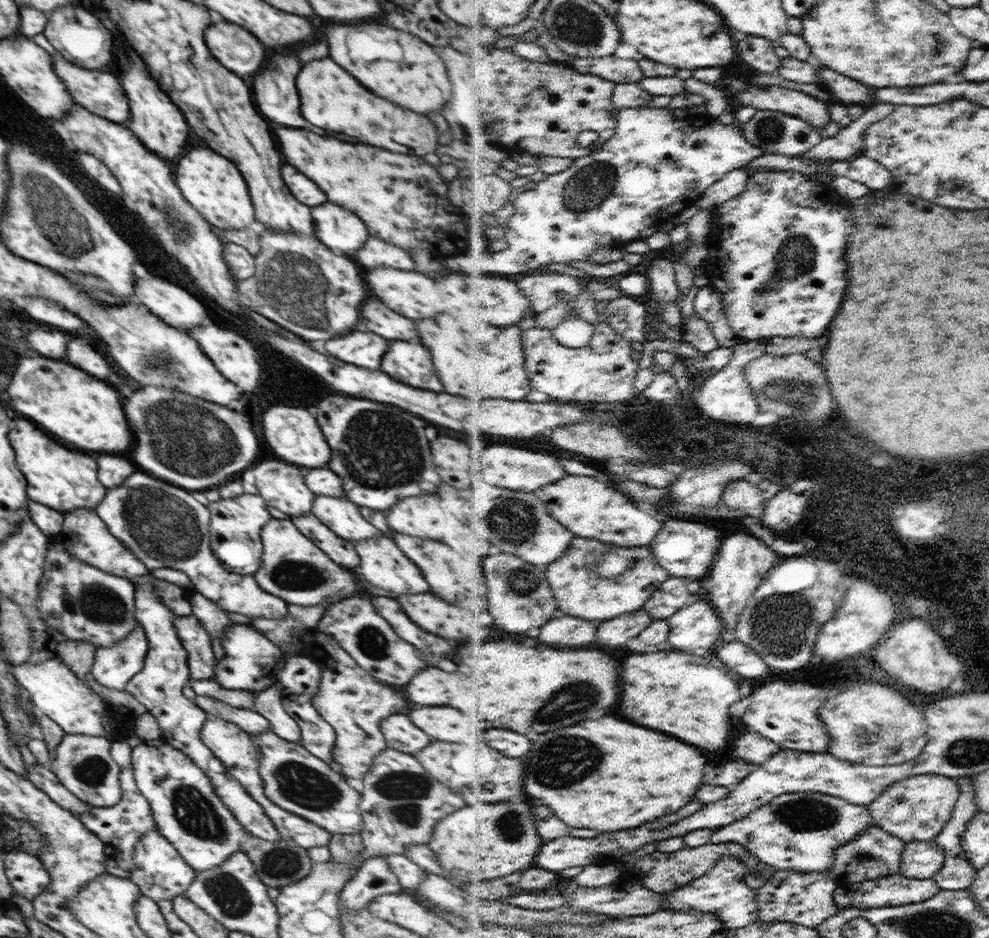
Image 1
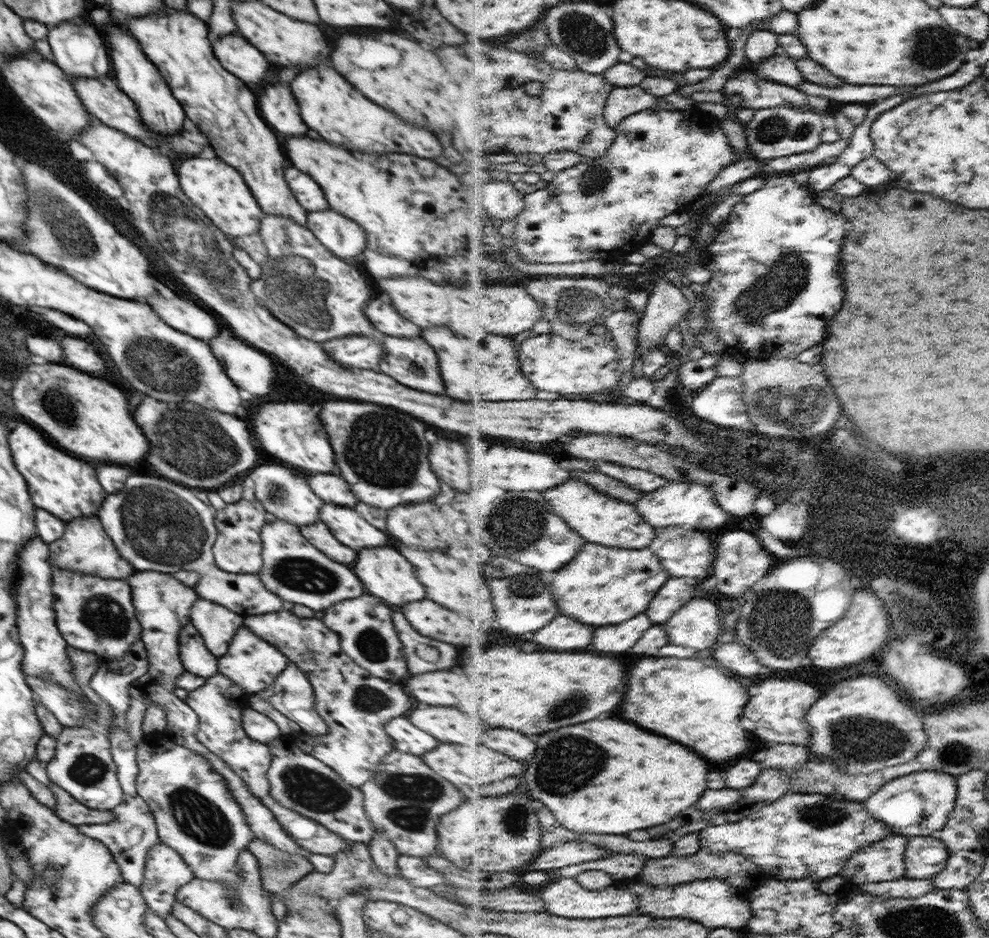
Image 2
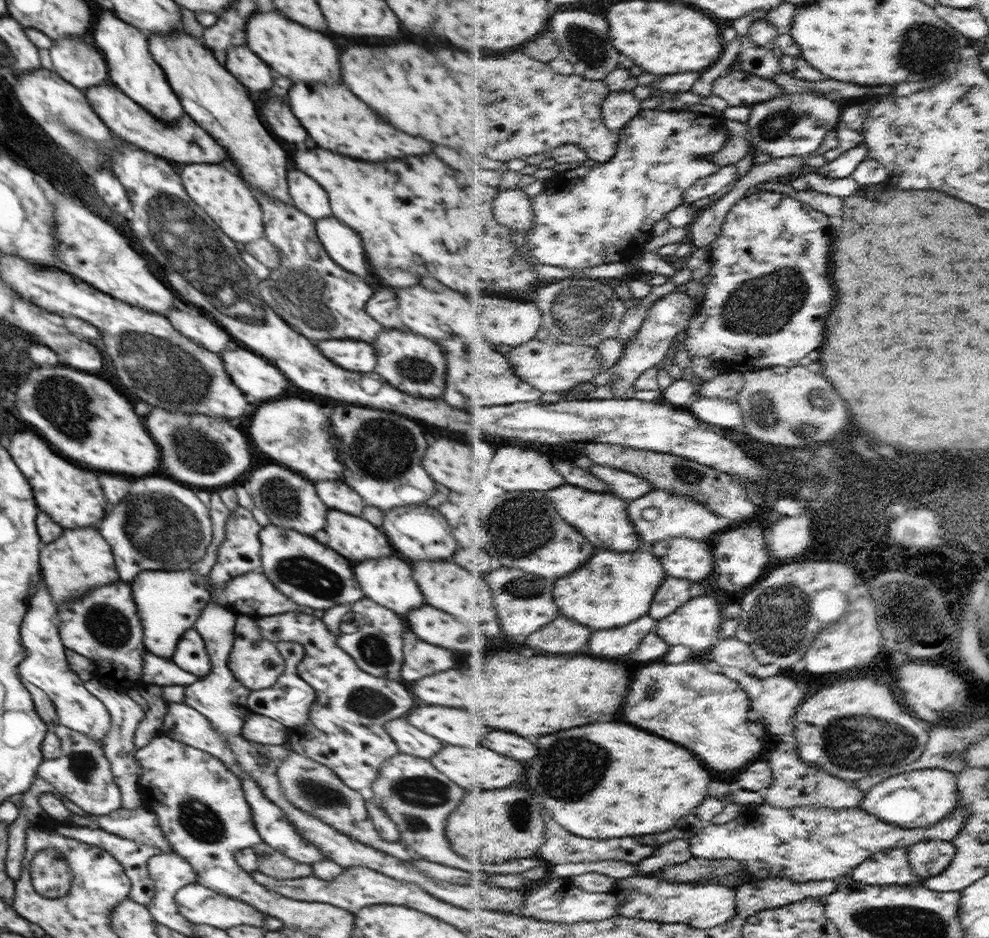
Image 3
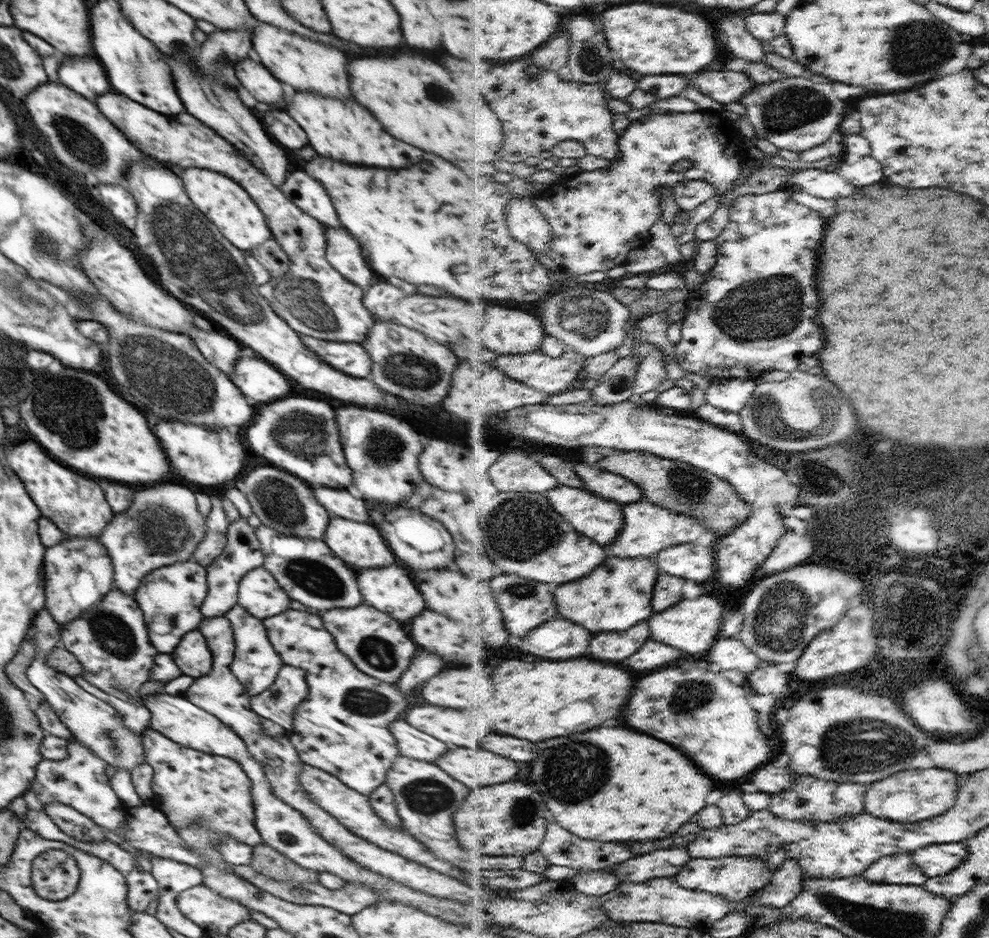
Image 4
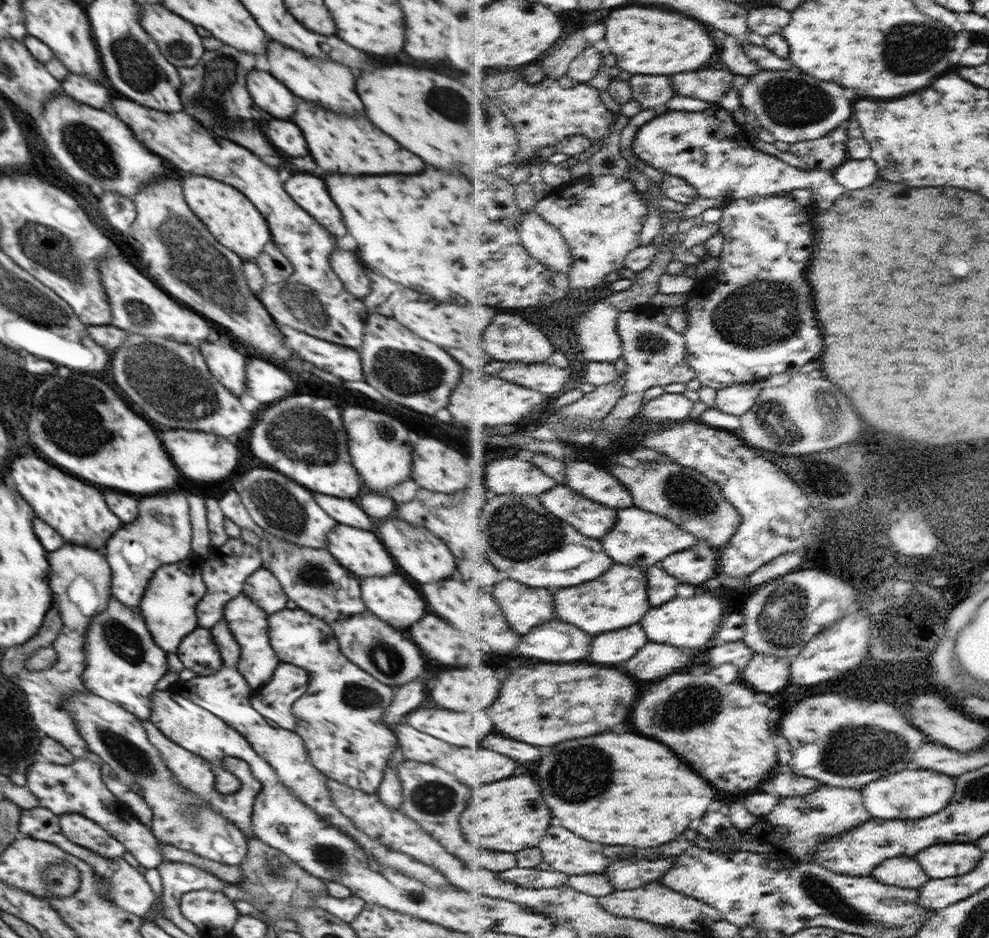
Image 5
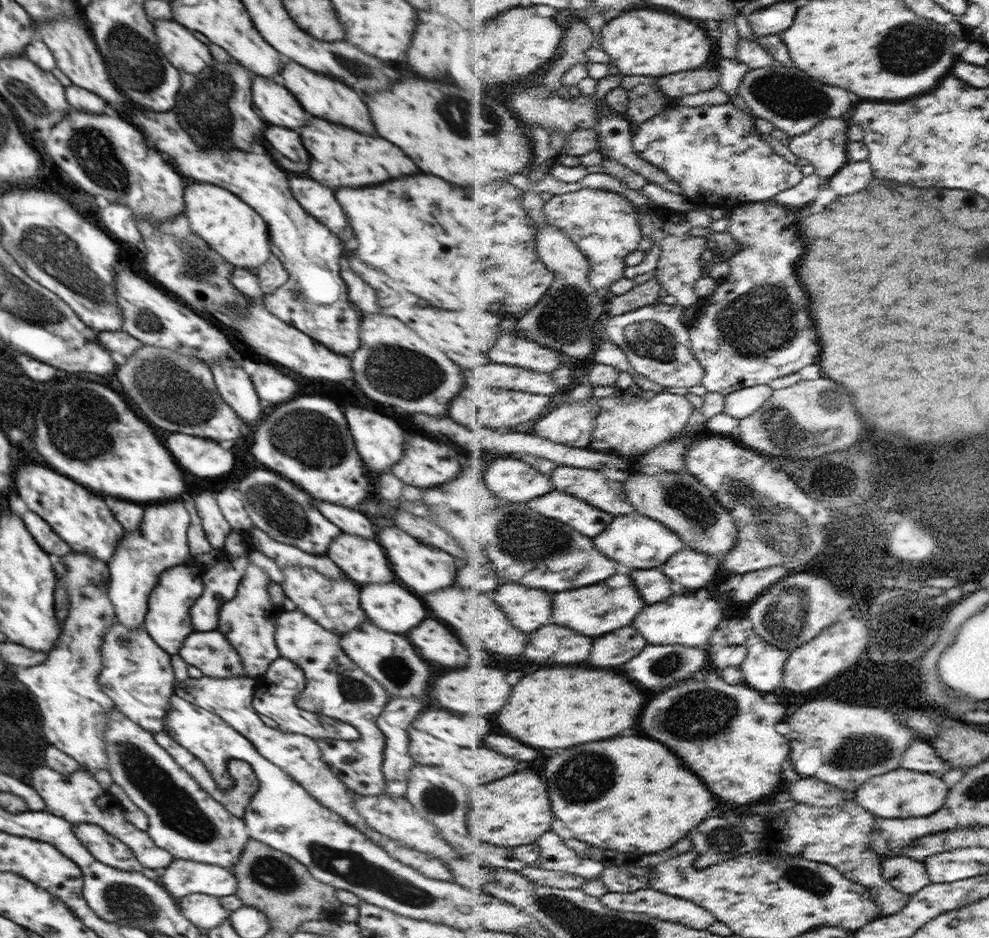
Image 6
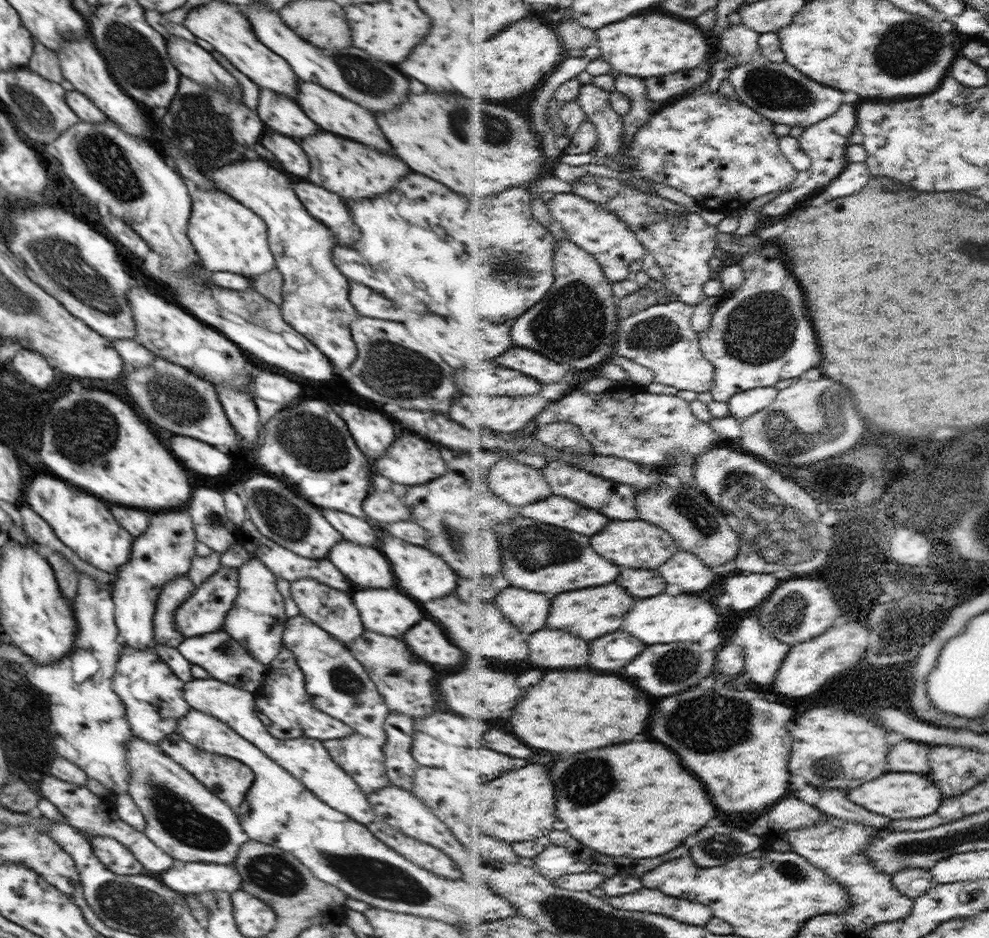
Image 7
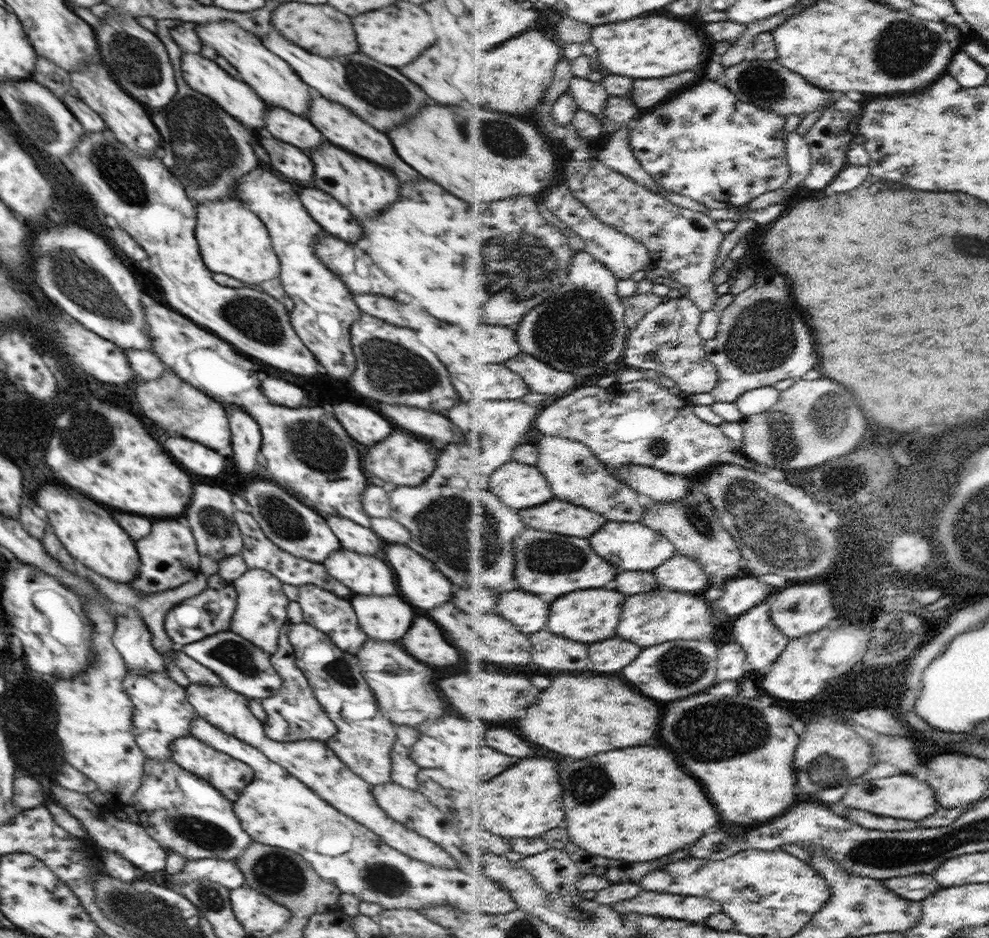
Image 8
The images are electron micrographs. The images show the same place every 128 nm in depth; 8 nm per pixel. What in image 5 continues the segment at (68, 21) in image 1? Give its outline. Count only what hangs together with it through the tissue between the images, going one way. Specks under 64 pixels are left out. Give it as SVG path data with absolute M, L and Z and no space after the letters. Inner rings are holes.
M69 73L61 80L61 85L66 95L92 108L103 109L110 102L108 89L97 80L88 79L86 76Z

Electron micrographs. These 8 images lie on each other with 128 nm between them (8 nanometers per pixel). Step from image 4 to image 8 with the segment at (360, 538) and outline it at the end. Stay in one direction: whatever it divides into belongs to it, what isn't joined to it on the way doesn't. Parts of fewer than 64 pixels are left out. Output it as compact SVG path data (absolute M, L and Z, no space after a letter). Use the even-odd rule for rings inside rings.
M336 550L324 562L326 570L356 594L396 594L394 576L388 564L376 556Z

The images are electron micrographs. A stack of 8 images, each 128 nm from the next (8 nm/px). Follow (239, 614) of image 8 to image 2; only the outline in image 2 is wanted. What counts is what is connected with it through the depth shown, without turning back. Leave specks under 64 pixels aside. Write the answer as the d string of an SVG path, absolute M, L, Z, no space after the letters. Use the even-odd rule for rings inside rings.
M243 625L229 642L228 654L218 660L218 673L226 676L238 687L242 687L250 696L261 690L266 690L277 676L287 667L289 658L280 652L273 644L256 636L248 627Z

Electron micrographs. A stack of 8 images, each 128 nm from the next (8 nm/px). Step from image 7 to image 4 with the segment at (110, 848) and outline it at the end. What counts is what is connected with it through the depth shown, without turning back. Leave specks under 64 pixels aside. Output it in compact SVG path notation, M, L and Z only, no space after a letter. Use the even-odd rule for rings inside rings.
M51 802L44 808L44 812L68 836L84 842L98 842L106 839L98 824L71 806Z

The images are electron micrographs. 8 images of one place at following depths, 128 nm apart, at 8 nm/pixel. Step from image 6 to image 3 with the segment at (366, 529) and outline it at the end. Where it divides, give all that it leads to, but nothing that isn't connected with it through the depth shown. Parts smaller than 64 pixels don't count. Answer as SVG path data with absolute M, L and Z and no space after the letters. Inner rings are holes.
M324 480L324 482L316 482L315 488L318 498L328 508L336 508L336 510L344 510L344 512L360 516L362 508L366 506L364 500L342 481Z

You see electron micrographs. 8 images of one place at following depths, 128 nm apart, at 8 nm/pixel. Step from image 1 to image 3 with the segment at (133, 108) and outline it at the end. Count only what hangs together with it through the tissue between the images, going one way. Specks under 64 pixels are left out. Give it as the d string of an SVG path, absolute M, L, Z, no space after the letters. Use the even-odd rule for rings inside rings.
M104 10L102 16L100 14L96 16L98 16L98 20L94 20L96 28L89 36L91 38L94 36L94 44L107 62L110 83L118 86L136 104L142 104L142 108L146 108L156 118L166 122L178 120L184 114L182 104L168 86L164 72L152 58L147 33L120 20L113 10Z

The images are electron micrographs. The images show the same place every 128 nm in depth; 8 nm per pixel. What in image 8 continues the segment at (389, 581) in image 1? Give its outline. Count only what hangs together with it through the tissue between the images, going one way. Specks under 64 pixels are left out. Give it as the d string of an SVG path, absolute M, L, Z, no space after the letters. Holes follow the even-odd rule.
M354 596L352 608L362 630L370 638L386 642L402 638L416 616L414 608L398 596Z

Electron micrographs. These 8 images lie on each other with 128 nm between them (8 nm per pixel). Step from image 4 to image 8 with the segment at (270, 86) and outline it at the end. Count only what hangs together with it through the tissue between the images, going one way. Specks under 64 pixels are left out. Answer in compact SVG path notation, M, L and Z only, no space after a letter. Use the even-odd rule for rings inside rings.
M266 104L265 112L264 128L268 128L268 135L302 150L314 150L322 144L324 136L306 118L271 104Z

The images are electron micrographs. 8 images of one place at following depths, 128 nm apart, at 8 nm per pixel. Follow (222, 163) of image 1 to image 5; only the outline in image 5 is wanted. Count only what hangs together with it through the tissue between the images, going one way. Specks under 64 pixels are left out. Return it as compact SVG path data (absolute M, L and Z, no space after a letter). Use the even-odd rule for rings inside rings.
M182 174L181 185L188 206L200 217L202 224L210 229L216 240L235 252L242 260L252 261L262 252L272 235L265 216L237 188L228 186L209 176Z

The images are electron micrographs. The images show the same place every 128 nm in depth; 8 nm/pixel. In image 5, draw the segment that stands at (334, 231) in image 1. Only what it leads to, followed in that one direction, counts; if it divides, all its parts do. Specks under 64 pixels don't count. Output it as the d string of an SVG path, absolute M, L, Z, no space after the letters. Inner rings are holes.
M334 249L329 261L332 270L338 275L348 292L355 294L358 298L364 298L370 292L371 280L362 272L356 252L350 250Z

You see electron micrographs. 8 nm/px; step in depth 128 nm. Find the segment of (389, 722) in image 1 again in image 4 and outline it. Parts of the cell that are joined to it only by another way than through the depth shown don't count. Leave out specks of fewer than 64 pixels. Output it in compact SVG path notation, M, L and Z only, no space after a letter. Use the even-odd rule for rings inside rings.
M402 718L389 724L389 731L396 739L399 754L416 760L426 760L432 762L438 756L446 754L446 744L412 728L406 722L400 722Z

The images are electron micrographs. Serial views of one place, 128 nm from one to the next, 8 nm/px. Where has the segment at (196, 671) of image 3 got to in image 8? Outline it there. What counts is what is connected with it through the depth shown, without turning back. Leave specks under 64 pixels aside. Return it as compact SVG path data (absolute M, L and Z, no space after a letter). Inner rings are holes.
M224 631L204 637L202 640L185 644L180 648L184 654L209 668L228 688L247 696L249 699L265 699L279 694L282 679L272 666L271 654L264 652L249 640L235 632Z

